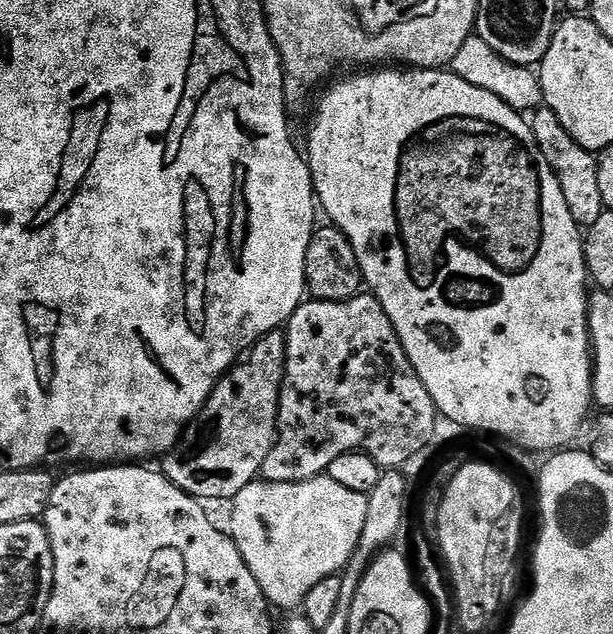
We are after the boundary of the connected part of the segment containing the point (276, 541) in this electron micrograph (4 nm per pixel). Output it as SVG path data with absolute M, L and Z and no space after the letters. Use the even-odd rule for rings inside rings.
M327 476L290 484L257 480L246 484L246 488L242 488L242 492L231 499L230 506L230 537L236 543L242 560L246 560L246 568L254 572L254 580L258 580L258 588L262 588L268 603L275 609L277 606L280 610L292 610L295 606L296 609L303 607L304 598L314 584L337 577L354 556L362 528L366 528L368 495L350 492L350 488L337 484Z

